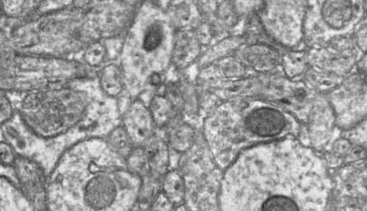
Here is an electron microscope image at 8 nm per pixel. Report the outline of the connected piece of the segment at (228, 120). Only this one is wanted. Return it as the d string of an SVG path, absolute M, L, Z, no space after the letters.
M235 98L222 101L203 121L203 135L214 163L225 170L248 147L283 138L297 138L301 123L288 111L262 98Z

